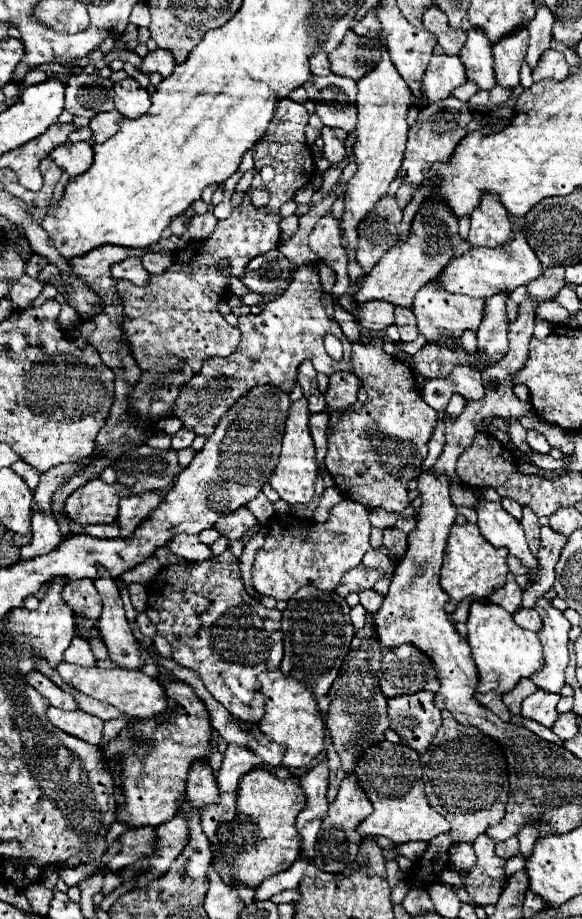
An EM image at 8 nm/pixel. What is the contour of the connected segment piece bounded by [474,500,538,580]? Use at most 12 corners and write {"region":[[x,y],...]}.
{"region":[[480,500],[478,528],[492,546],[518,556],[536,580],[522,526],[502,504]]}

